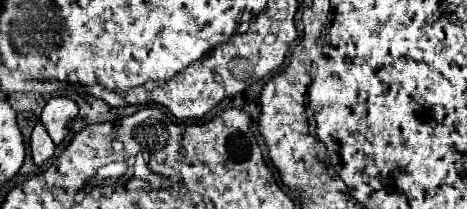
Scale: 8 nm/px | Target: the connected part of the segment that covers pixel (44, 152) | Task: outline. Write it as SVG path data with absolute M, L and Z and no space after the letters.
M41 121L35 125L33 135L31 135L31 155L33 155L35 165L41 165L55 155L55 145L53 145L51 137L47 135Z

